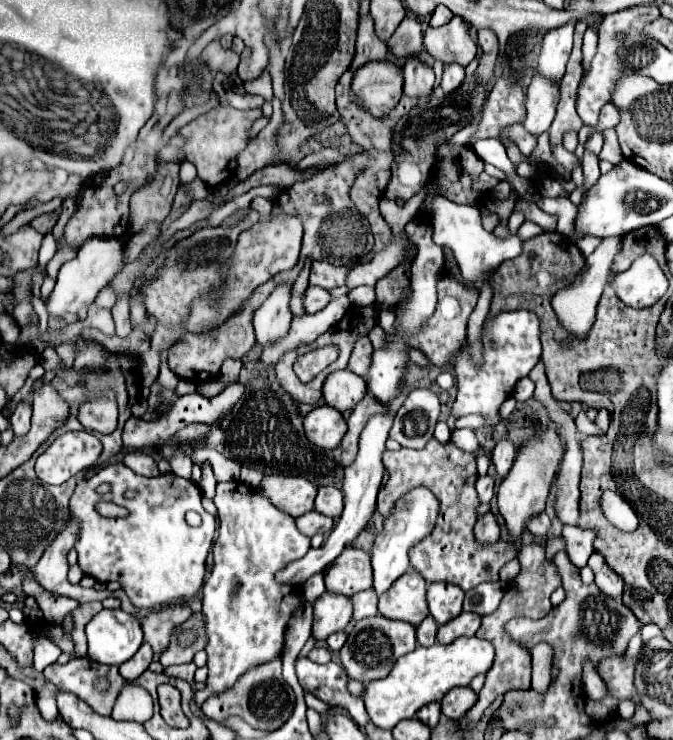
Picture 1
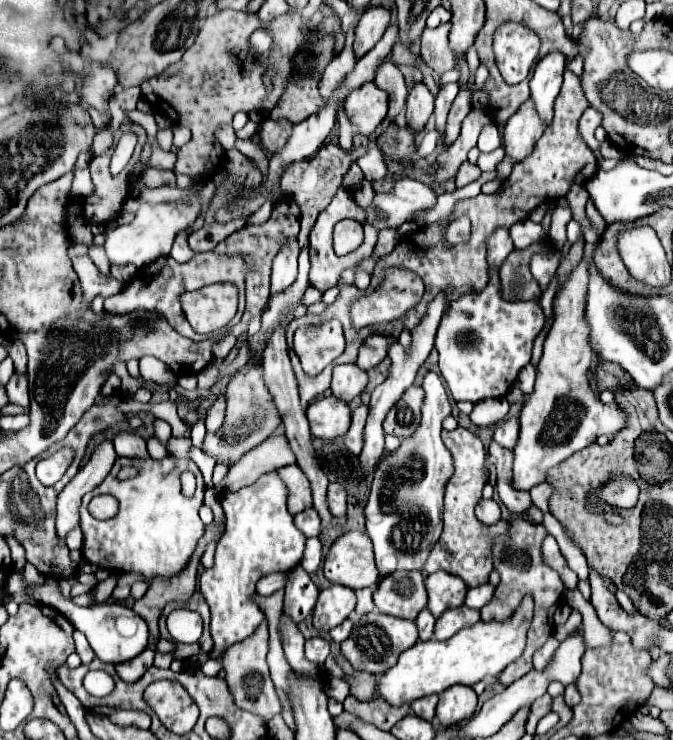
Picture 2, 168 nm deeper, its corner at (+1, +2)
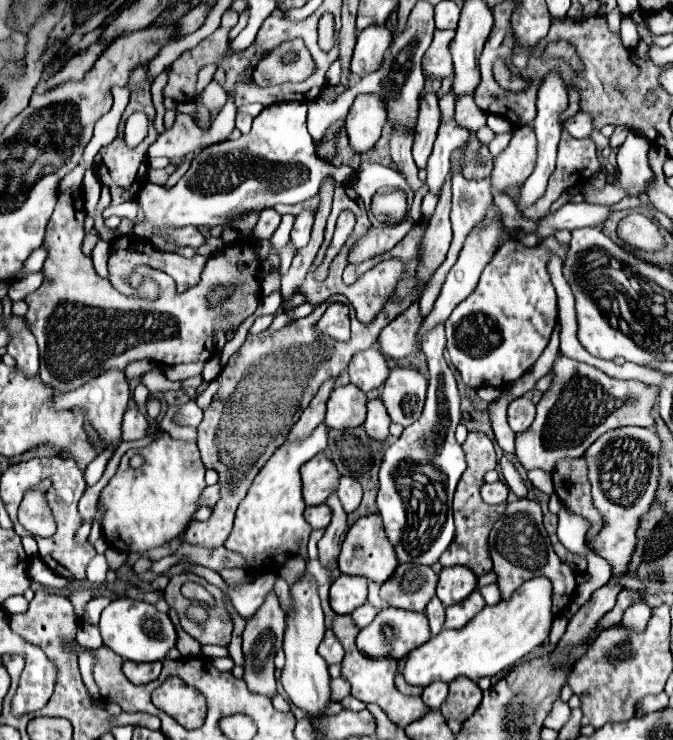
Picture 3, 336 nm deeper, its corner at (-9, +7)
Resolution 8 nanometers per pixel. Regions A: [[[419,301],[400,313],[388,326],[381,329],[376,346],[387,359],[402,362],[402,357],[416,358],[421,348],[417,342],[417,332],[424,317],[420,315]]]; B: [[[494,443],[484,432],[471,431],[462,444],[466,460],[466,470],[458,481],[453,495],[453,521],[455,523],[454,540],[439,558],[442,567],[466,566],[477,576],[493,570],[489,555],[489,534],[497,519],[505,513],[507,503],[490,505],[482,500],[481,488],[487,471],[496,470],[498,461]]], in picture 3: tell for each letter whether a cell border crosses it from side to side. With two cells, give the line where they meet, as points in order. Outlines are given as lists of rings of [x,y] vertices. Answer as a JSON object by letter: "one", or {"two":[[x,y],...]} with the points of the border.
{"A":"one","B":"one"}

